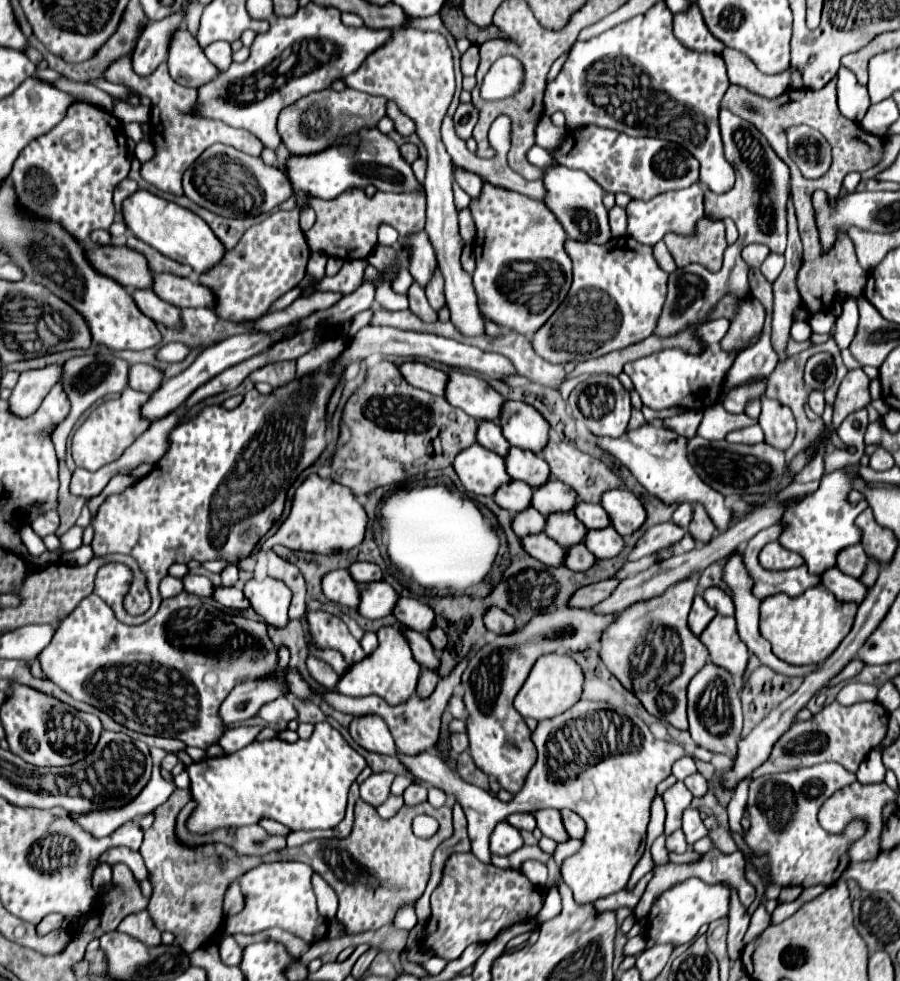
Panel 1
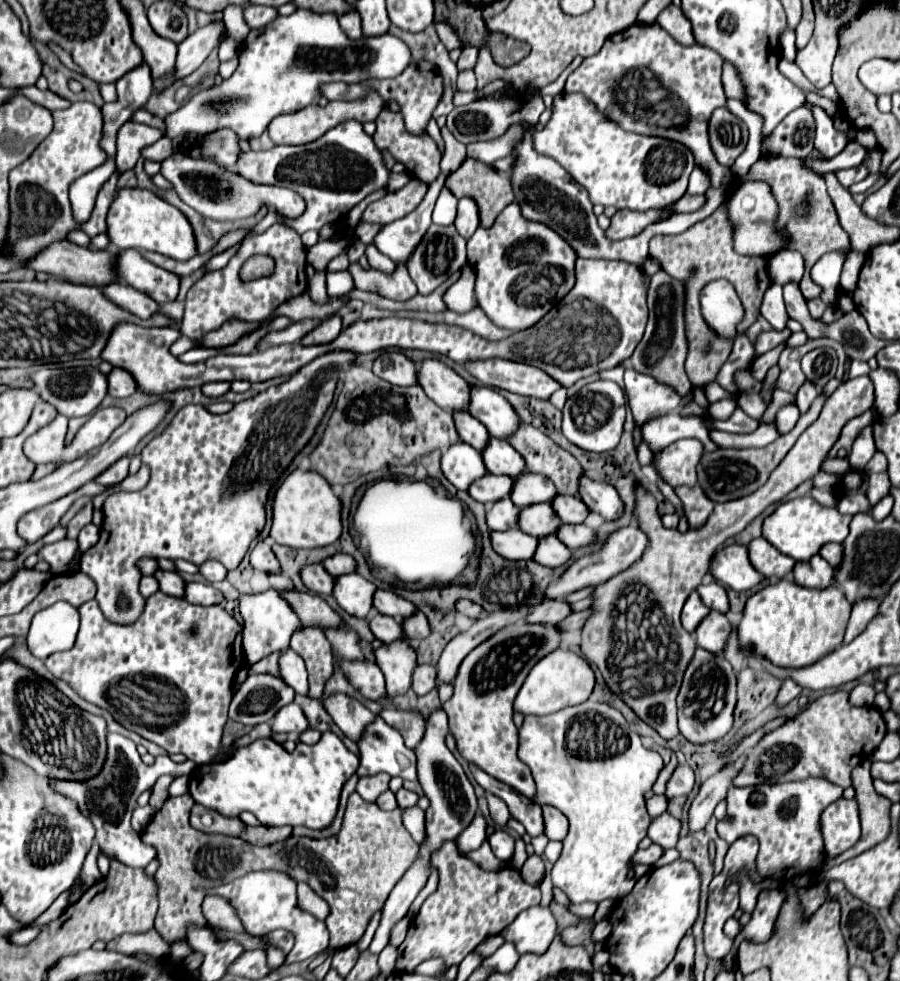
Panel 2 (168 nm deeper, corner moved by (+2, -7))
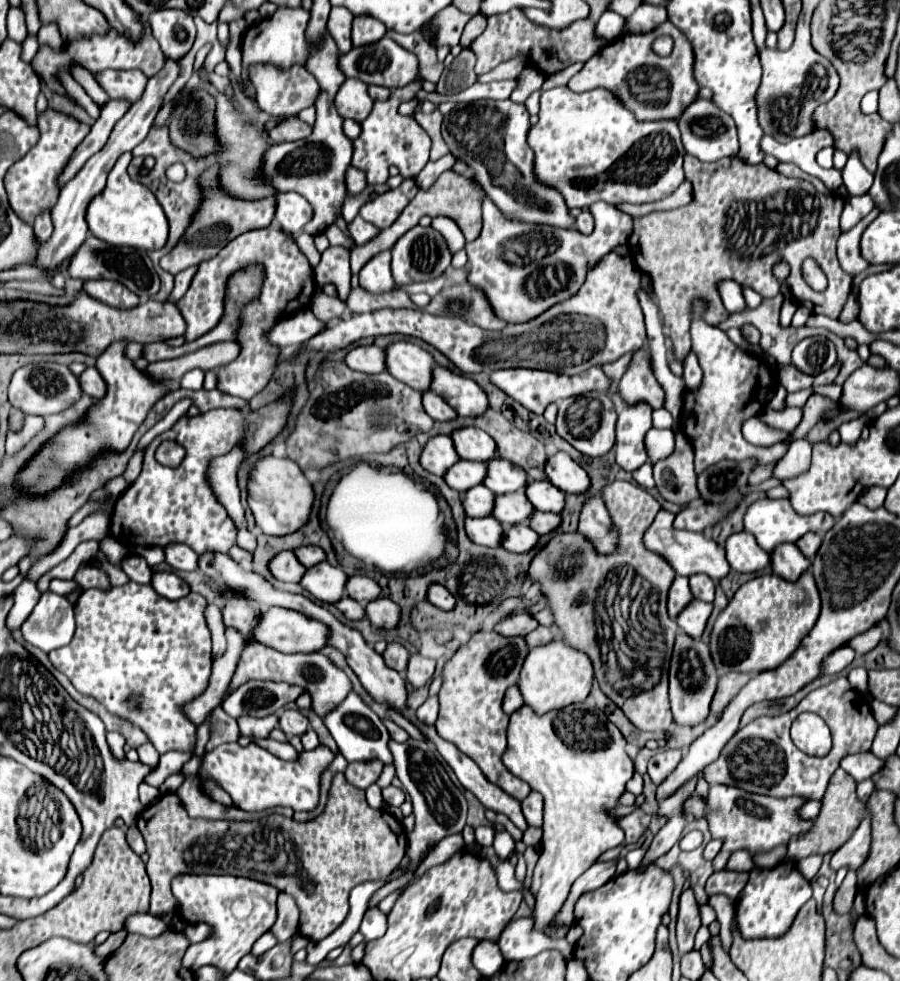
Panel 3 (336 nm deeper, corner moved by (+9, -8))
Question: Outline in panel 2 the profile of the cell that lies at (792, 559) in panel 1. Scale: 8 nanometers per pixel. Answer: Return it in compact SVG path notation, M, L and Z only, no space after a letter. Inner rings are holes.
M766 538L752 540L748 552L754 568L766 578L784 578L796 566L796 562L790 556L778 552Z

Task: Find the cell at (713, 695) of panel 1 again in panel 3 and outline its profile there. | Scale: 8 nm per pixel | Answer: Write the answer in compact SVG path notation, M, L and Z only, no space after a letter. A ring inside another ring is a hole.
M677 633L671 667L669 667L669 699L671 699L671 711L675 721L681 725L701 723L709 713L709 703L715 693L717 681L719 677L711 661L709 647L701 639L687 637L687 633Z

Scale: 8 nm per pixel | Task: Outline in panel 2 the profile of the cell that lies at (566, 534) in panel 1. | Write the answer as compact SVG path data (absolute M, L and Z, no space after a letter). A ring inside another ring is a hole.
M534 504L534 508L526 508L520 512L520 530L534 538L556 534L558 528L560 520L550 504Z

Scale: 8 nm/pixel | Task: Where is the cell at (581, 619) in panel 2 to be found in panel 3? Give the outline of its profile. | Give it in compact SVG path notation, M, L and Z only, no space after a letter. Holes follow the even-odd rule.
M537 627L529 635L525 635L525 643L529 649L533 649L537 645L545 645L549 641L551 641L551 627Z

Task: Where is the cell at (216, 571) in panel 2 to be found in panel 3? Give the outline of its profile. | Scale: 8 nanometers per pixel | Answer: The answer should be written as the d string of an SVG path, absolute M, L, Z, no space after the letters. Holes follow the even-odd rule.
M169 543L163 547L165 551L165 561L179 571L195 571L197 569L197 559L199 555L189 549L189 545L183 543Z

